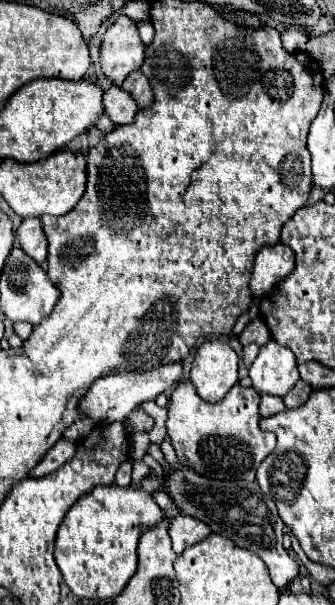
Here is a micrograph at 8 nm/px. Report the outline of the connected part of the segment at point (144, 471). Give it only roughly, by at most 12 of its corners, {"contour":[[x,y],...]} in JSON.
{"contour":[[134,460],[132,486],[140,486],[152,468]]}

